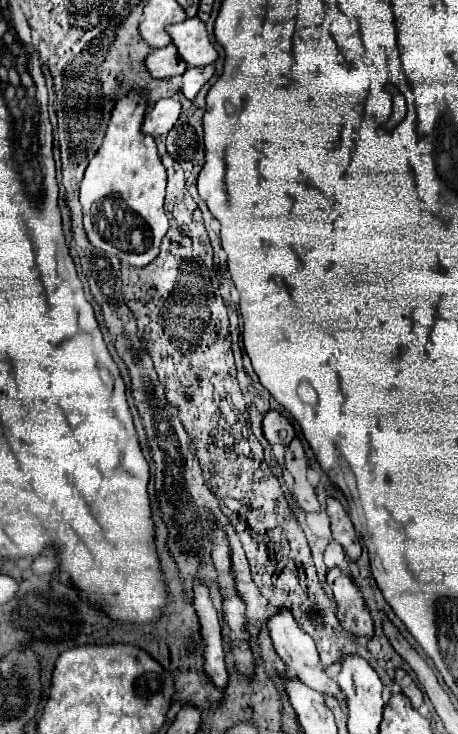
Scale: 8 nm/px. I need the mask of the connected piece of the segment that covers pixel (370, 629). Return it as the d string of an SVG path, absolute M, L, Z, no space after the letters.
M338 567L328 571L328 585L332 587L336 599L336 617L340 625L352 633L354 637L374 637L374 625L368 609L364 607L364 599L360 589L346 577Z

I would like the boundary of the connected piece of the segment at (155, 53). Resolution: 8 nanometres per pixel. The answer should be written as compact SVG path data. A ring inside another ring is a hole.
M172 43L162 49L152 49L152 53L144 59L144 65L156 79L182 75L186 71L186 63L176 55L176 47L172 47Z

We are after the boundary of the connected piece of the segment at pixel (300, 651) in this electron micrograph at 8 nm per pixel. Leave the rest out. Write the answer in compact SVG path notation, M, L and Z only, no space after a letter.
M278 609L278 613L276 615L272 615L270 619L268 619L268 631L270 631L270 637L272 637L272 643L274 643L274 649L276 649L276 653L280 655L280 659L300 677L300 681L302 683L306 683L308 687L312 687L312 689L316 689L316 691L320 691L320 693L328 693L328 695L334 695L336 699L338 699L338 703L342 705L342 709L344 709L344 693L340 691L340 687L338 687L338 683L336 681L332 681L326 673L324 673L324 669L320 667L320 661L318 661L318 651L316 651L316 645L314 645L314 641L296 625L296 621L294 621L294 617L292 617L292 613L288 611L288 609Z

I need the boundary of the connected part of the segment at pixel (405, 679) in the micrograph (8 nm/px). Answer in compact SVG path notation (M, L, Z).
M396 669L394 683L400 685L402 695L406 695L406 697L412 701L412 707L414 707L414 709L418 709L418 707L422 705L422 691L418 689L418 685L412 681L412 677L410 677L404 669Z

